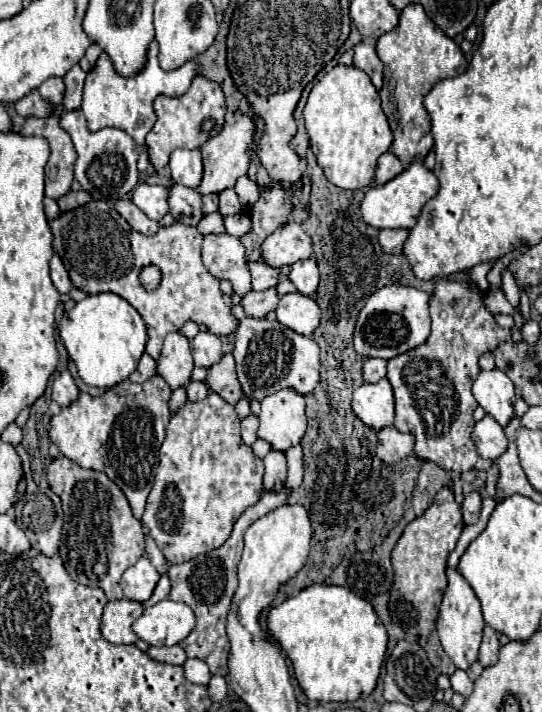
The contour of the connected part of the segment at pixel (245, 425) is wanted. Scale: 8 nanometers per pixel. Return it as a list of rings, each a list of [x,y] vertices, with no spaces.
[[[253,414],[247,416],[247,418],[241,422],[241,438],[243,438],[243,444],[251,446],[251,444],[257,440],[257,436],[255,436],[257,426],[259,426],[259,420],[257,420]]]

